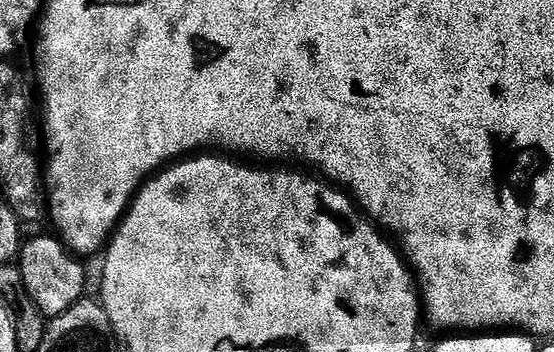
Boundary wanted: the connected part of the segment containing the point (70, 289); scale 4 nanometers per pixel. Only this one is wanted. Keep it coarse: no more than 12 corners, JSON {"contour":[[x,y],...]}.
{"contour":[[53,235],[22,244],[21,282],[42,316],[82,300],[84,262]]}

